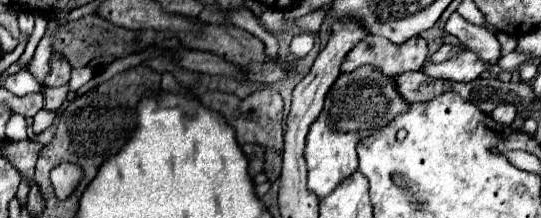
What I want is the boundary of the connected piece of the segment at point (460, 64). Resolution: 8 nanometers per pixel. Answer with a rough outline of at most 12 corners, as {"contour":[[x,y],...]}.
{"contour":[[459,52],[441,64],[427,62],[433,78],[471,82],[487,70],[475,52]]}

